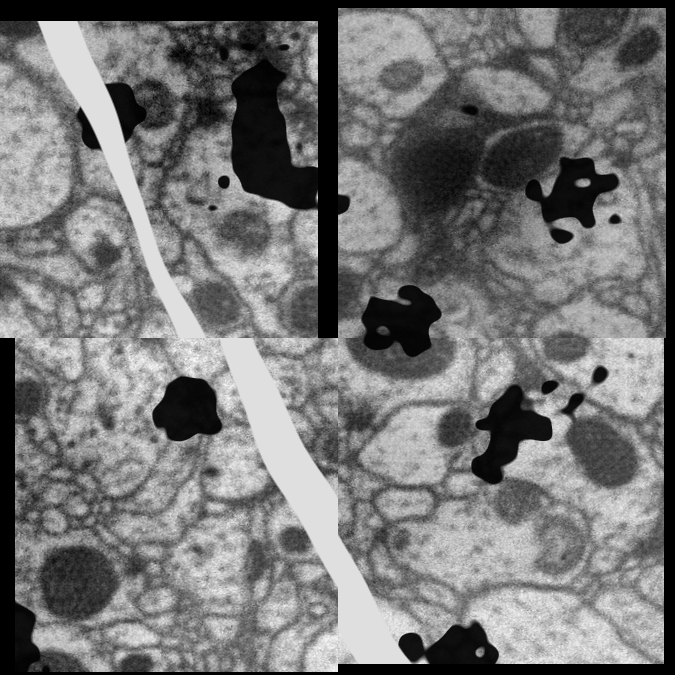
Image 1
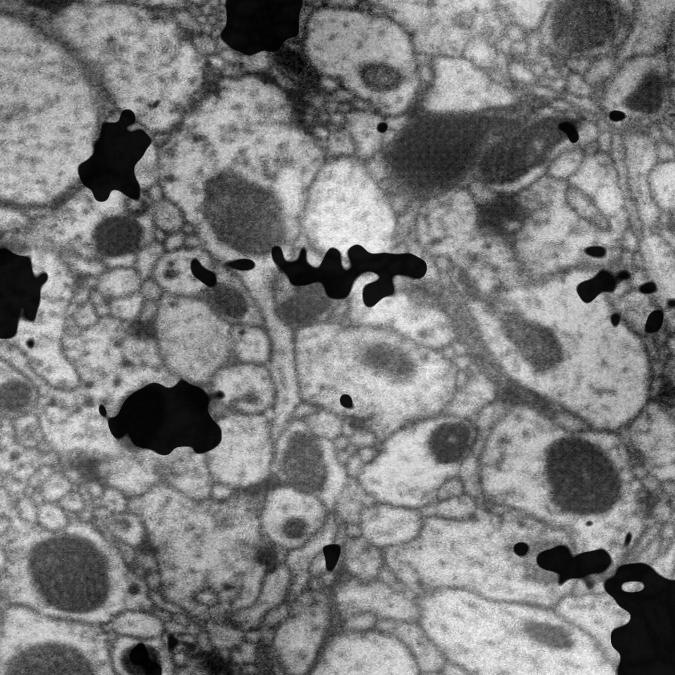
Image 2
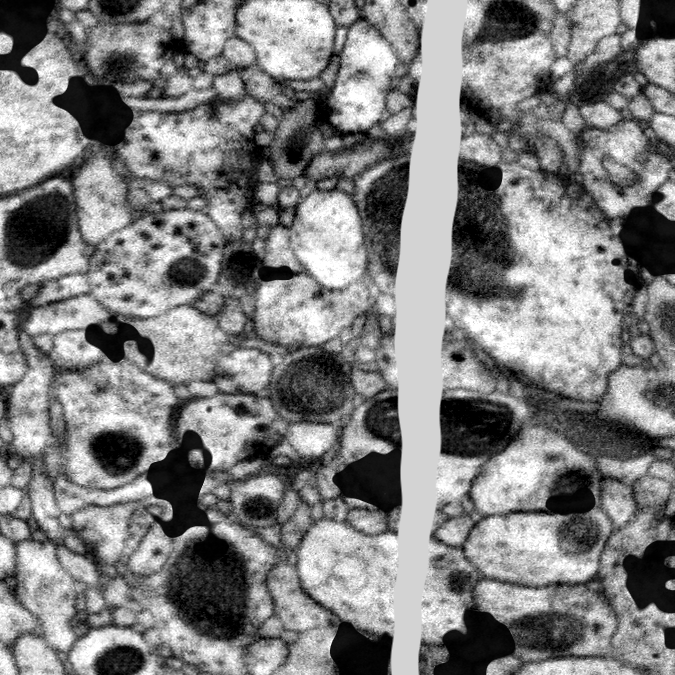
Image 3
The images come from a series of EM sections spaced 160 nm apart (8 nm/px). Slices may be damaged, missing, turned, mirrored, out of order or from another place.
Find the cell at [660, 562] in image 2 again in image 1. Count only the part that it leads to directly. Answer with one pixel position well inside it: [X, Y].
[656, 584]

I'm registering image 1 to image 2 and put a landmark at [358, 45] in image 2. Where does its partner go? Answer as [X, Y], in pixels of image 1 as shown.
[364, 45]

